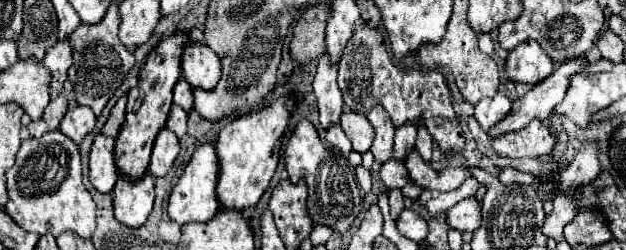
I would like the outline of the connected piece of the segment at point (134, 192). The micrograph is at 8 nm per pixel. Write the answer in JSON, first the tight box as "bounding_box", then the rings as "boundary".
{"bounding_box":[114,173,154,227],"boundary":[[[146,173],[142,181],[126,181],[120,177],[114,187],[114,215],[120,223],[130,227],[140,227],[154,203],[154,181],[152,175]]]}

